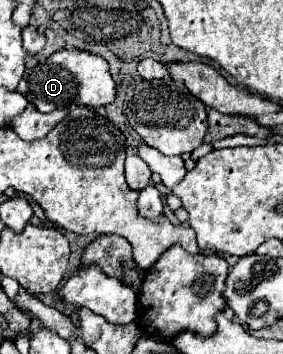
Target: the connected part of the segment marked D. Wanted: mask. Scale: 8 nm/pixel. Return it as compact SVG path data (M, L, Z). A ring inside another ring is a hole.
M58 50L44 62L28 66L16 90L24 94L26 100L32 102L40 112L70 108L70 104L96 110L116 100L116 82L108 72L108 62L96 54L82 50Z

